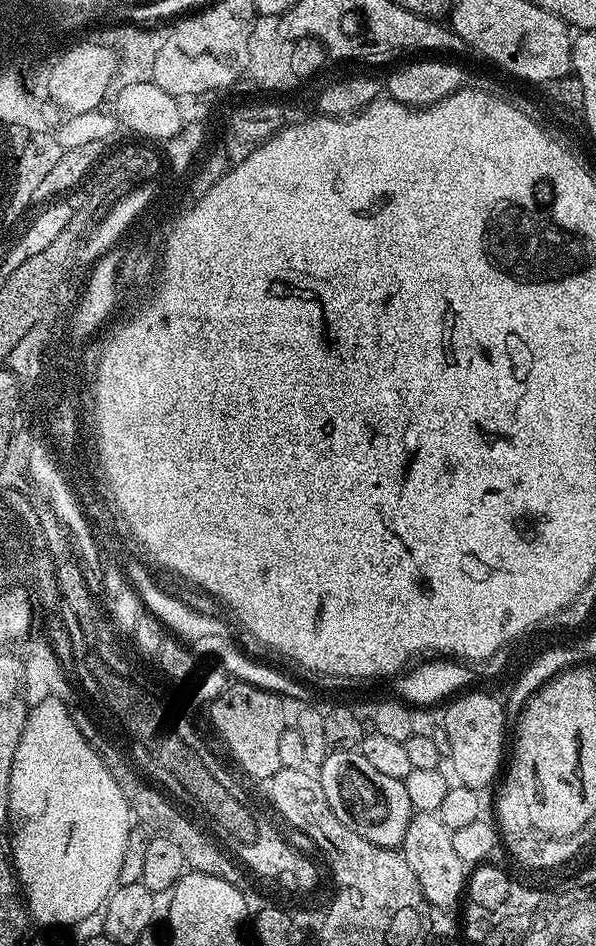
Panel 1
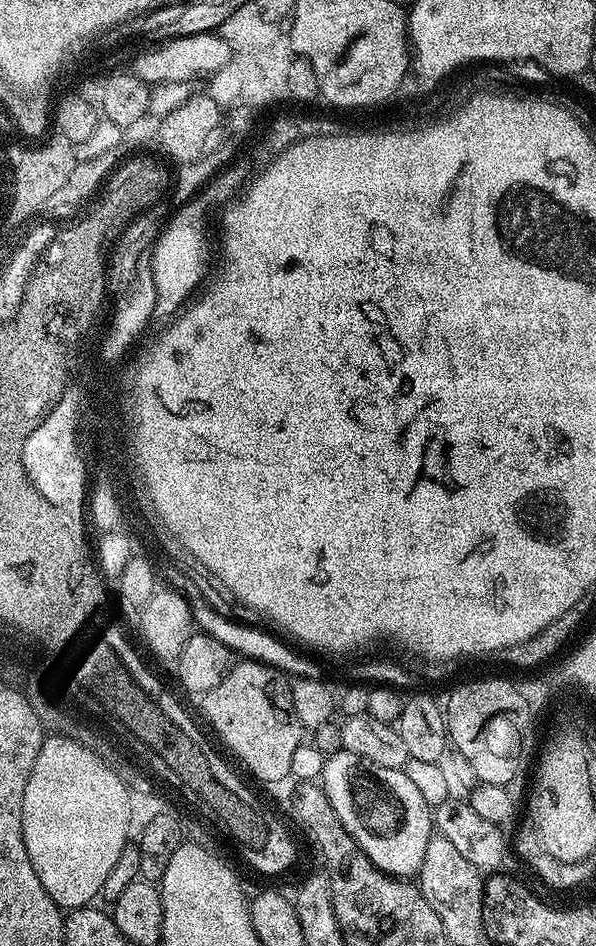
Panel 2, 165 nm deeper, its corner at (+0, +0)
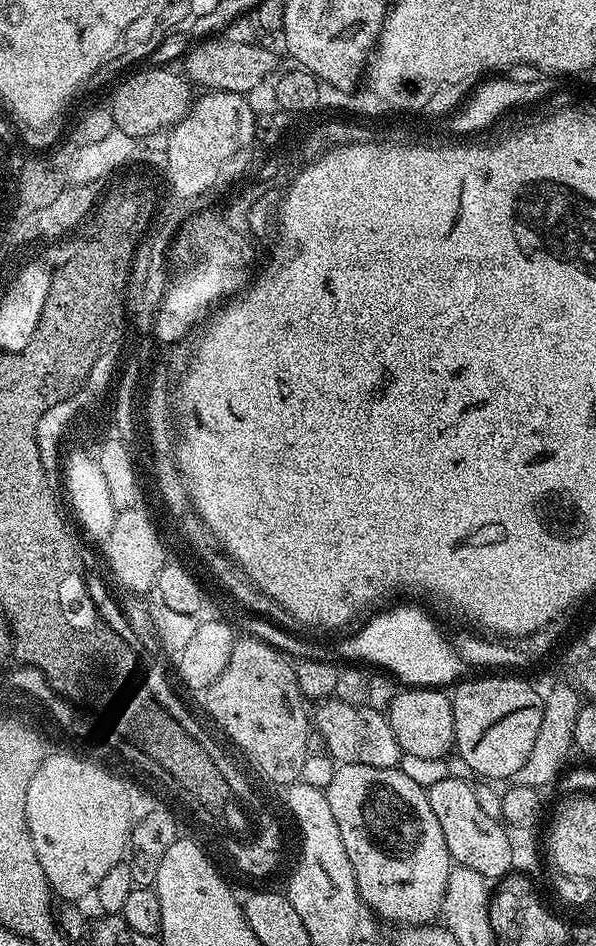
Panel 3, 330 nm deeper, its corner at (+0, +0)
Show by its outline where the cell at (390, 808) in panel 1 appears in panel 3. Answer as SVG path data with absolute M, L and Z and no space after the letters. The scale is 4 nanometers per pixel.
M342 764L337 767L327 788L331 793L331 811L334 813L334 822L338 822L338 834L342 834L342 846L346 846L346 854L354 866L356 885L360 891L361 901L368 904L384 920L393 920L399 926L431 925L441 915L446 894L446 882L450 878L454 861L452 855L446 850L446 838L442 838L442 826L438 826L438 818L434 818L434 810L430 810L428 793L418 786L411 778L406 778L399 767L379 768L378 766L362 766L361 764Z

